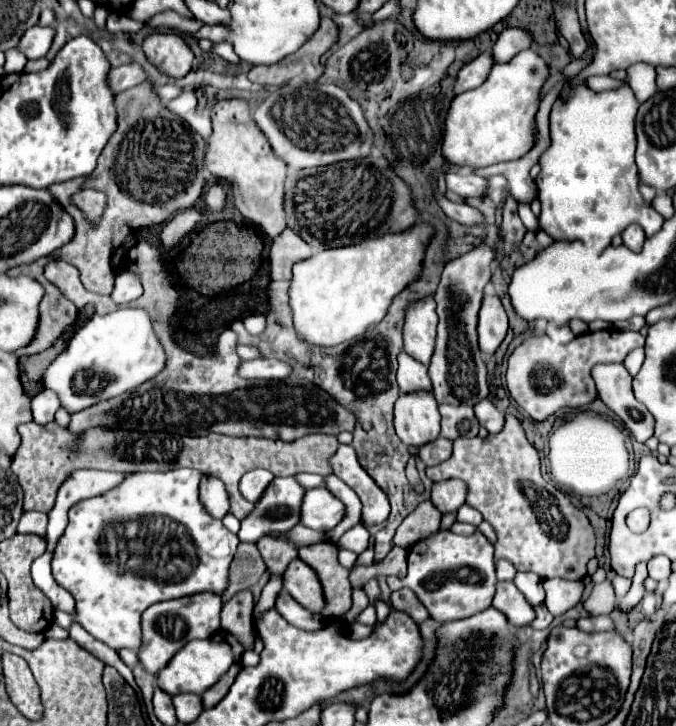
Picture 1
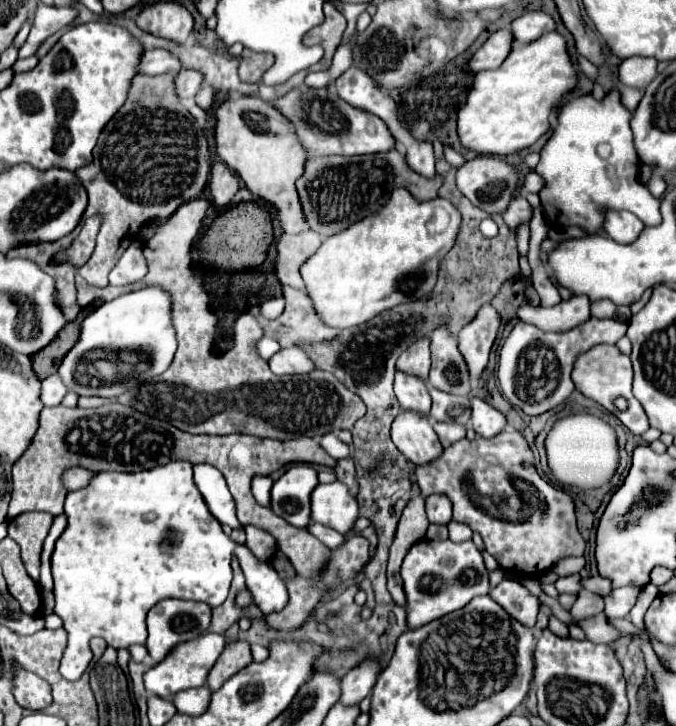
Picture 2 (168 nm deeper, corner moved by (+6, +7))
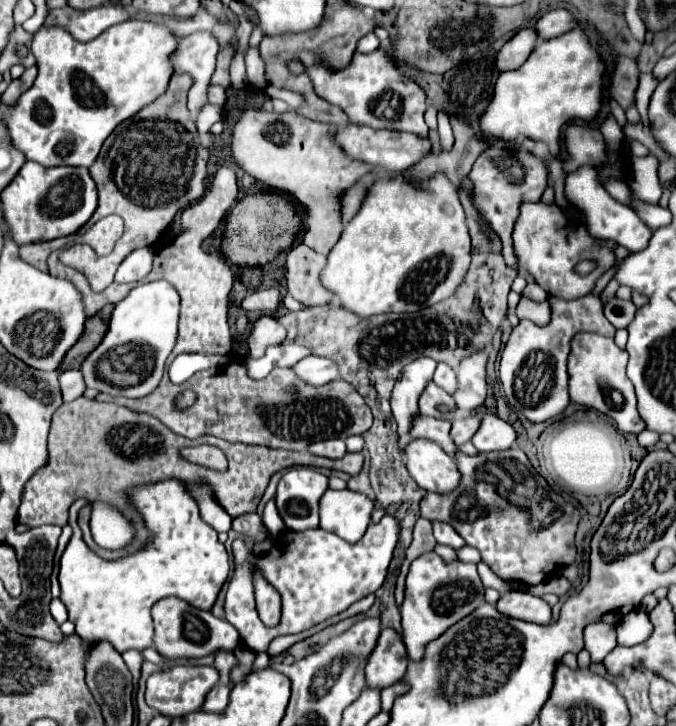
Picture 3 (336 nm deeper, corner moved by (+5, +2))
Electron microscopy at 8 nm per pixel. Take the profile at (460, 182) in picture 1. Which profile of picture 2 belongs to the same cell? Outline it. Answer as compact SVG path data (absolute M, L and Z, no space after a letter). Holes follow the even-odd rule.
M478 156L470 162L466 162L462 168L458 168L456 172L456 182L458 182L458 190L480 210L488 212L488 214L502 214L514 192L520 186L520 170L506 162L504 158L496 158L496 156Z

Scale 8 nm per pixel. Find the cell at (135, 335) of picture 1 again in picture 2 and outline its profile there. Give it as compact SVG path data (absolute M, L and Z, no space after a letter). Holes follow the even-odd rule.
M146 286L136 292L128 292L124 296L118 296L110 302L104 302L100 308L96 308L92 314L88 314L82 322L80 340L76 346L66 354L62 360L58 374L62 376L68 390L80 394L80 396L106 396L114 398L120 396L130 388L130 382L124 384L112 384L112 386L100 386L100 388L86 388L78 382L78 362L80 358L96 348L110 348L110 350L128 350L128 352L142 352L144 358L148 358L148 372L146 378L154 378L168 370L174 352L176 352L176 332L172 326L172 314L170 314L170 294L162 290L162 286Z

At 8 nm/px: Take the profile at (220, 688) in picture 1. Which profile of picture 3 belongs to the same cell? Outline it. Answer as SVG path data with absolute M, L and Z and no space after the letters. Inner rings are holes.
M239 645L233 653L235 653L235 659L237 659L237 665L235 665L235 667L231 669L231 673L229 673L229 685L231 685L231 687L237 685L237 683L241 683L241 681L251 673L253 661L255 661L255 653L249 651L249 649L243 647L243 645Z

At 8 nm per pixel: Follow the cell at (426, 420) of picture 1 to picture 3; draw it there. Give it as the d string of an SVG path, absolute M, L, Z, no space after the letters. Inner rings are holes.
M413 439L405 447L405 467L425 491L451 491L459 481L455 461L429 439Z

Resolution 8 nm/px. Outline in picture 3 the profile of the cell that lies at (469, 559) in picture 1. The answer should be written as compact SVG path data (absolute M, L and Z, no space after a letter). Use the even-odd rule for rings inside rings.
M425 553L417 557L407 573L405 601L401 605L403 619L403 643L407 647L409 659L421 659L427 641L437 639L447 627L469 615L475 607L483 603L483 583L477 573L475 563L463 563L459 559L447 563L437 553Z

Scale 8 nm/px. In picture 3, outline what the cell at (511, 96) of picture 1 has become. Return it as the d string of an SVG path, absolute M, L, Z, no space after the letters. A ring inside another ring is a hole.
M571 29L559 37L541 41L519 69L499 73L493 97L479 117L479 127L487 137L507 143L519 137L543 141L557 155L561 127L569 119L591 121L601 109L603 69L599 53L583 29Z

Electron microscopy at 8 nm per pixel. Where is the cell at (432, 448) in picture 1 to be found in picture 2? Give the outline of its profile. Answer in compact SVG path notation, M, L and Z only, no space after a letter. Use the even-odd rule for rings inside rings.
M434 422L434 432L438 434L444 448L448 448L452 442L458 442L466 436L466 424L456 422Z

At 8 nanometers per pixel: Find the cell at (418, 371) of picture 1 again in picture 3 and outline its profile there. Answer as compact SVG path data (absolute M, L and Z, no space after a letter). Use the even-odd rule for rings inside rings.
M413 415L411 417L411 437L425 437L425 439L431 439L435 441L437 445L441 445L443 451L449 451L449 455L453 455L455 451L455 445L449 437L449 431L451 431L451 423L445 421L445 419L435 419L435 417L427 417L427 415Z

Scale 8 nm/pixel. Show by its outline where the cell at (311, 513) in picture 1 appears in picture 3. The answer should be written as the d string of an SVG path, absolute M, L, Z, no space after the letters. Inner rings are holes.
M327 489L319 501L319 527L355 543L365 535L371 511L373 501L367 495L351 489Z

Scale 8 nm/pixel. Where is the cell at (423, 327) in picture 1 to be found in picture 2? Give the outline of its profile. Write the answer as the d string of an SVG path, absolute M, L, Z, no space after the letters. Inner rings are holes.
M418 340L414 342L400 358L396 364L398 370L416 374L416 378L422 378L426 382L428 370L430 370L430 342L428 340Z

